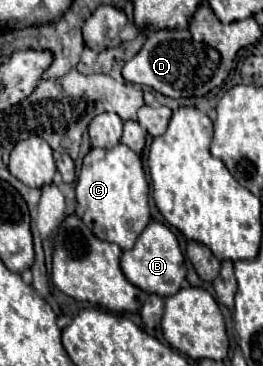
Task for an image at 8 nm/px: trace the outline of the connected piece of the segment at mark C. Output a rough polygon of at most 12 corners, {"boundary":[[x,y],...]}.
{"boundary":[[92,148],[76,182],[82,222],[130,250],[150,222],[140,156]]}

